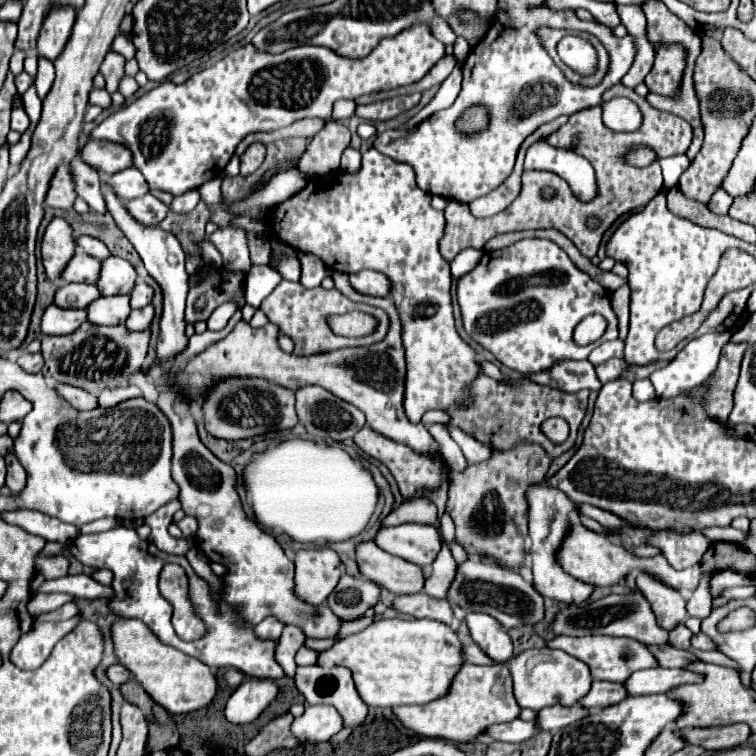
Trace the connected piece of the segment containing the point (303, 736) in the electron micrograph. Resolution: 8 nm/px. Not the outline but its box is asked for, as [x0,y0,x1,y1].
[292,706,344,742]

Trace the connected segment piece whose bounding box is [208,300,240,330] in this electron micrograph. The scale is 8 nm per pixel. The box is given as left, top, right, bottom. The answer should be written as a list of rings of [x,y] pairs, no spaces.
[[[224,302],[224,304],[220,304],[214,312],[212,312],[212,316],[208,318],[208,330],[222,330],[224,326],[226,326],[226,322],[232,318],[232,314],[238,310],[240,306],[236,304],[236,302]]]

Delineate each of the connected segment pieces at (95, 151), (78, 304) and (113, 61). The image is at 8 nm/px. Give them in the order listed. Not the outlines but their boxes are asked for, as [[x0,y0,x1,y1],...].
[[82,140,132,176],[54,284,100,308],[100,50,126,94]]

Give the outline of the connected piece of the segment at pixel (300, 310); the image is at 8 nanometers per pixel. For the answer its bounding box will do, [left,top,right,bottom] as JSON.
[262,280,388,356]

